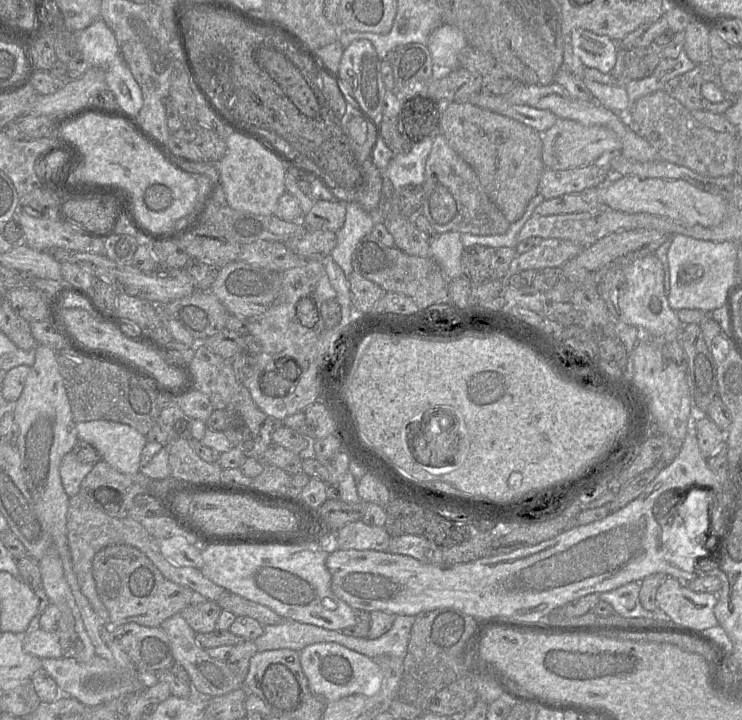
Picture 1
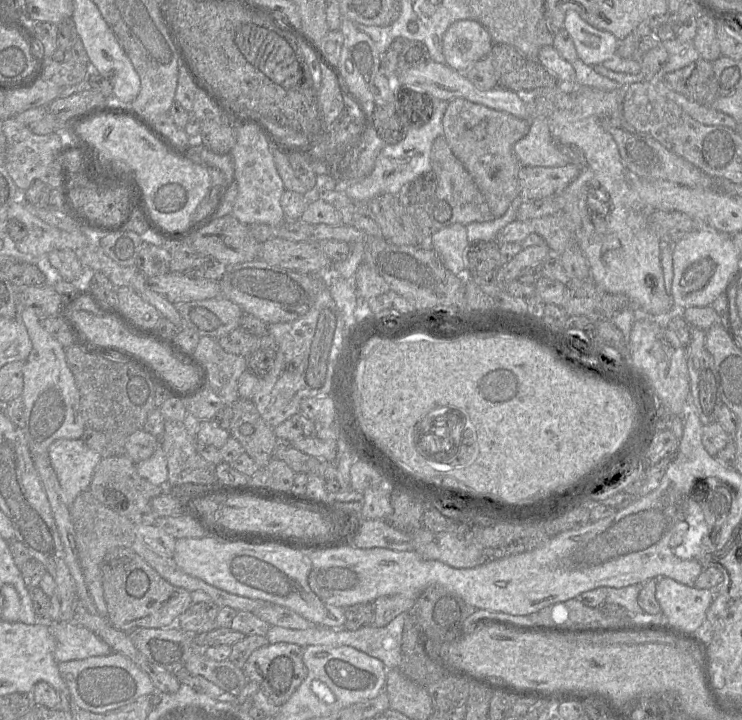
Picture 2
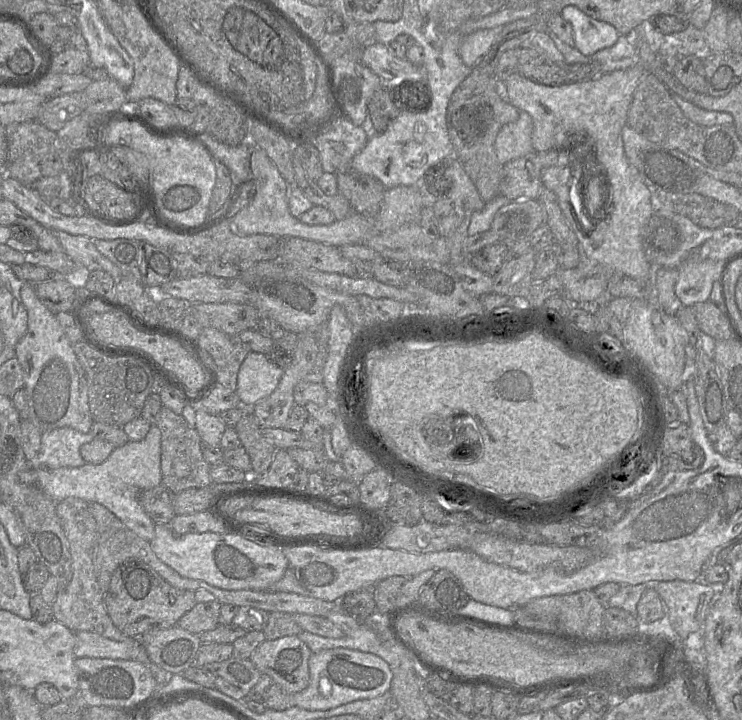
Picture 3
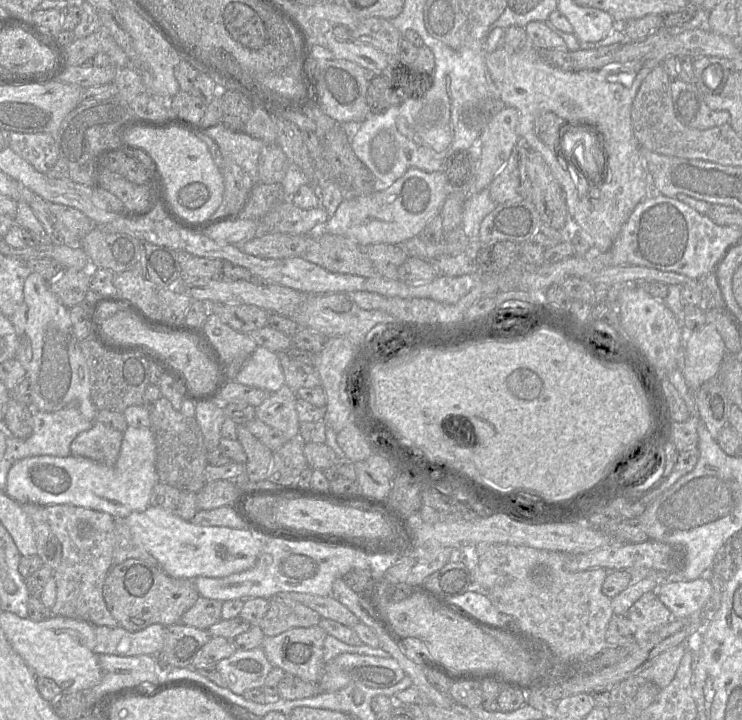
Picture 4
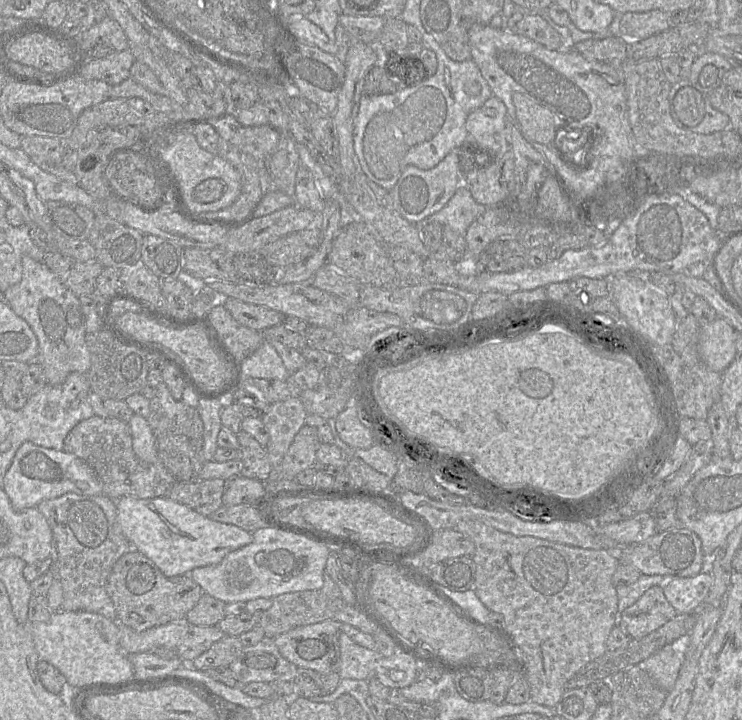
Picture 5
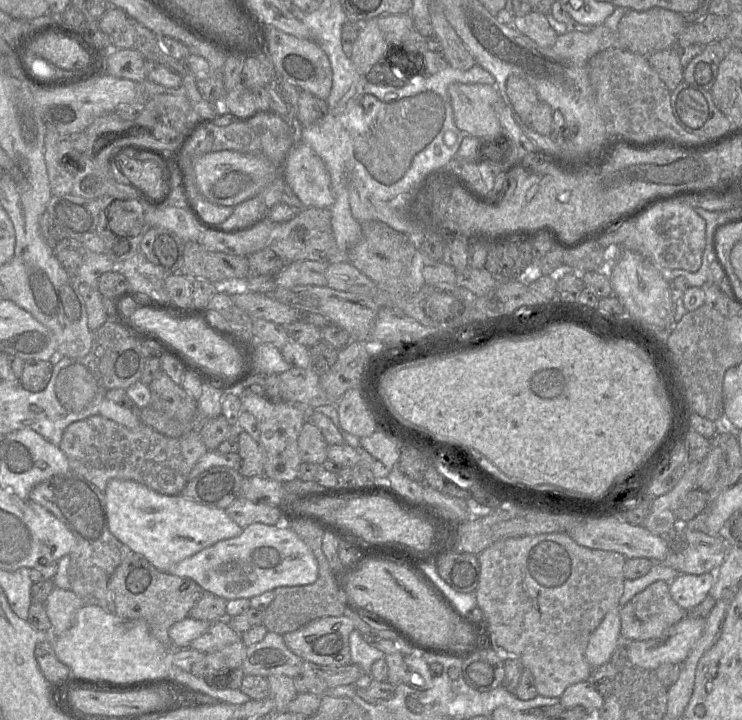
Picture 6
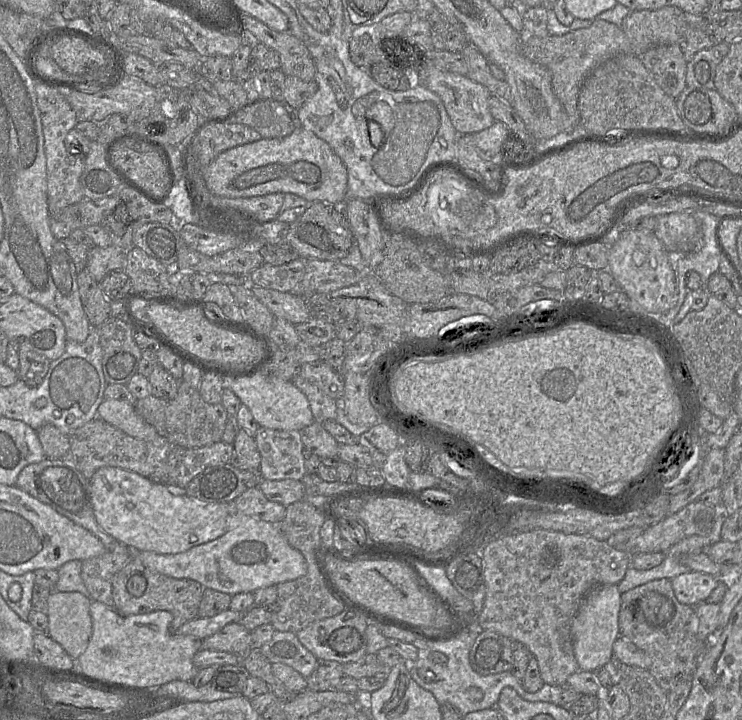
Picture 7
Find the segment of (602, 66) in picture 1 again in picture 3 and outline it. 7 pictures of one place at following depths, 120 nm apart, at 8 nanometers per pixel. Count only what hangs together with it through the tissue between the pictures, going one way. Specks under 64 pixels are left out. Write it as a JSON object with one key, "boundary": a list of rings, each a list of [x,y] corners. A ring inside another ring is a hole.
{"boundary":[[[576,6],[564,7],[560,16],[571,24],[575,47],[586,56],[613,46],[620,36],[614,26],[588,16]]]}

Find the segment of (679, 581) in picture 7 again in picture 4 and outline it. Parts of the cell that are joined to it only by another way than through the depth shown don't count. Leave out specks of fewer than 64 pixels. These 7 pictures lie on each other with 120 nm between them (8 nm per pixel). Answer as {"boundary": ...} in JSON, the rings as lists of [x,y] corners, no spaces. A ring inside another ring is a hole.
{"boundary":[[[704,578],[660,583],[656,591],[673,618],[684,618],[694,614],[705,605],[711,593],[712,584]]]}

